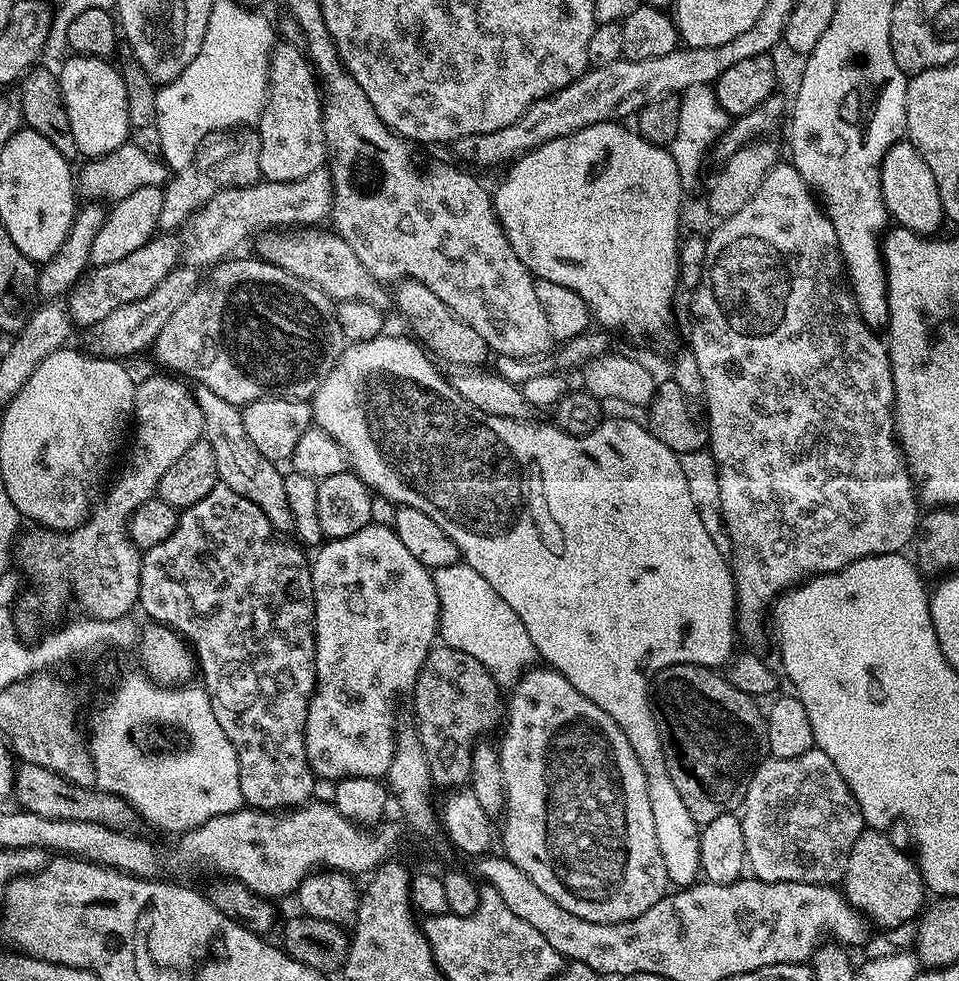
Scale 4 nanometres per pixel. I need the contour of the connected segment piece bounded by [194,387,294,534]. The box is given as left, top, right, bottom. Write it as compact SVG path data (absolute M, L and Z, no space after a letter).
M197 387L194 395L204 415L203 439L214 450L214 458L218 462L219 483L230 486L234 494L242 494L242 498L250 498L266 518L270 518L270 526L274 526L281 534L291 533L294 529L294 514L290 514L290 506L286 506L285 473L279 472L277 465L266 459L254 447L246 434L246 426L242 426L241 409L237 405L218 398L208 388Z

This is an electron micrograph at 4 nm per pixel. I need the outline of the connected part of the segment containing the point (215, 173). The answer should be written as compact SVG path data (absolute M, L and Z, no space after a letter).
M232 130L201 144L200 151L192 159L191 168L177 171L163 187L162 214L158 214L159 231L172 234L180 230L176 228L183 229L192 215L223 188L247 188L249 184L257 183L261 179L259 149L260 134L256 130Z

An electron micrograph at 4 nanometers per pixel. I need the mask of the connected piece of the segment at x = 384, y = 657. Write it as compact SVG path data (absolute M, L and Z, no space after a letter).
M370 522L362 530L350 534L346 538L337 540L329 539L315 549L316 557L310 560L312 569L312 620L316 623L316 691L312 693L312 701L306 714L306 758L310 762L313 773L321 781L335 782L343 780L346 776L361 776L371 780L380 780L387 777L390 770L390 762L394 758L394 746L396 745L396 692L411 693L416 687L416 679L420 673L420 667L429 652L432 651L438 640L440 632L440 603L438 602L438 590L433 573L406 546L402 546L402 538L391 526Z

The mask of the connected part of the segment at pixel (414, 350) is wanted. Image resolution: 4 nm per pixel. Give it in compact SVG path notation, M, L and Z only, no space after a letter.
M381 334L373 340L363 340L361 344L349 343L332 373L320 383L320 389L312 395L312 418L315 427L326 430L334 442L338 442L348 455L351 471L360 477L377 496L385 496L397 506L422 510L444 533L456 543L457 553L463 563L469 564L500 595L502 602L522 618L522 626L530 634L539 659L562 673L578 690L586 694L594 706L606 710L614 722L626 734L642 774L646 774L646 794L650 794L650 810L654 813L654 835L658 838L658 850L662 853L662 862L666 865L669 885L677 889L697 883L700 871L700 830L701 825L686 810L682 794L670 779L670 770L666 770L666 758L660 755L660 735L656 717L652 714L650 689L653 679L664 668L675 664L697 664L703 668L720 670L731 661L734 655L732 643L738 640L736 626L736 581L732 579L729 557L716 545L714 537L708 533L700 512L696 509L696 500L692 497L692 488L688 485L688 476L680 465L681 457L670 446L658 442L654 434L643 423L636 420L612 420L606 418L594 430L585 436L571 436L560 428L548 424L532 425L532 422L498 418L482 414L470 406L456 393L451 383L435 368L433 357L415 339L404 336Z

